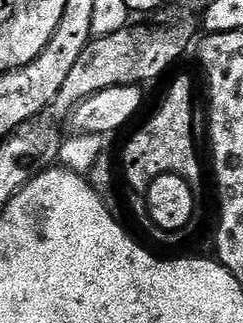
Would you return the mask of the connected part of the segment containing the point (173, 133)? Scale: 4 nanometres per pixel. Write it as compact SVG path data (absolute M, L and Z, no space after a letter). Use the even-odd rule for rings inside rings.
M182 76L171 82L154 117L127 142L122 160L120 156L120 172L124 180L126 175L131 190L138 192L134 194L145 193L150 184L164 174L176 174L192 185L201 185L202 164L194 145L194 88L188 77Z

